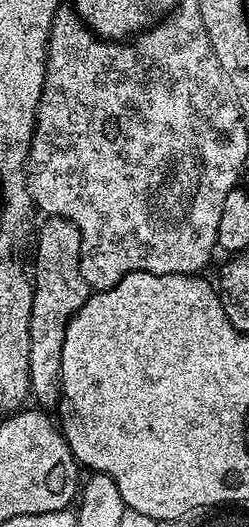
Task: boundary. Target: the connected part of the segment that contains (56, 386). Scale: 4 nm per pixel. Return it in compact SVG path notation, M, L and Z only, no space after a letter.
M51 216L42 219L35 232L37 253L31 260L33 305L31 306L31 355L29 391L40 407L53 410L61 403L61 371L63 370L63 338L74 314L91 295L87 278L83 278L81 265L81 235L67 218Z

